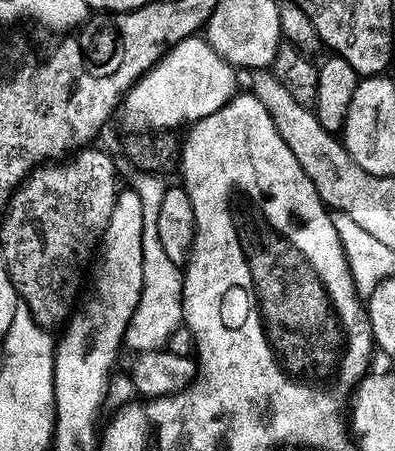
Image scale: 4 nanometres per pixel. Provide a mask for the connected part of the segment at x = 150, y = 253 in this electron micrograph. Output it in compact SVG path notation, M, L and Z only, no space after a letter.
M148 230L144 238L144 290L138 303L136 314L126 331L125 343L142 343L141 351L157 352L163 347L165 340L174 336L174 331L184 324L182 315L182 286L184 283L183 269L160 246L160 234L156 230Z

